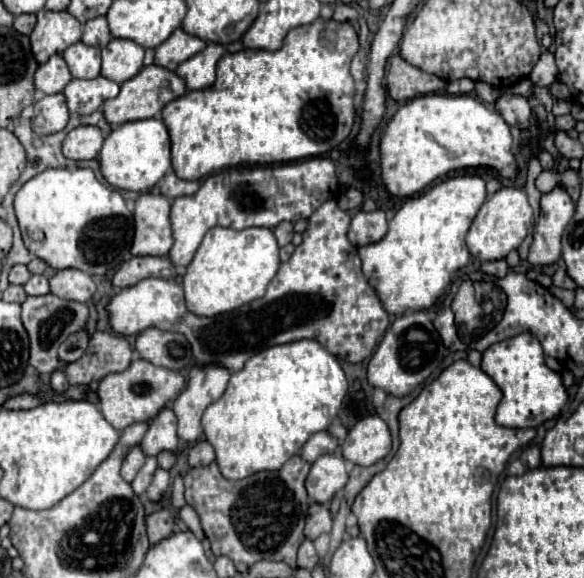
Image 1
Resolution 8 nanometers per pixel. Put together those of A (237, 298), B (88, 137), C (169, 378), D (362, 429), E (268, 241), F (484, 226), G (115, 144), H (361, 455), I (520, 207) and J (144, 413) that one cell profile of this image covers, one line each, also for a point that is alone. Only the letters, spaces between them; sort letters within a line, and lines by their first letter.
A E
B
C J
D H
F I
G

